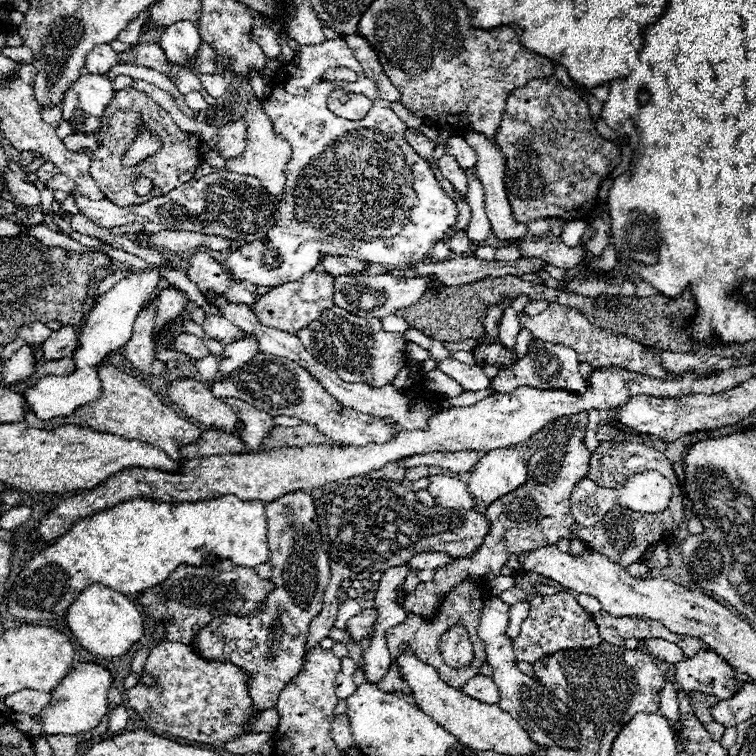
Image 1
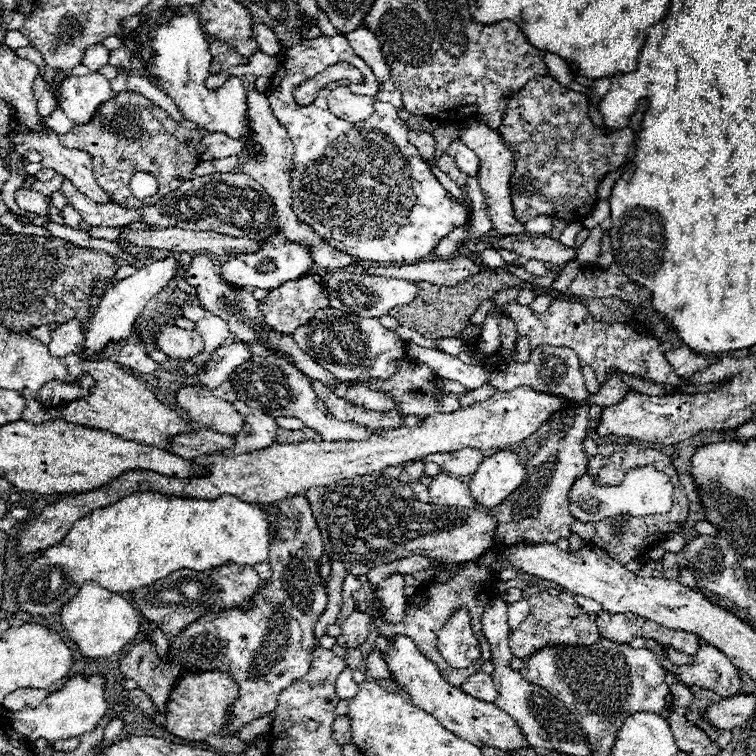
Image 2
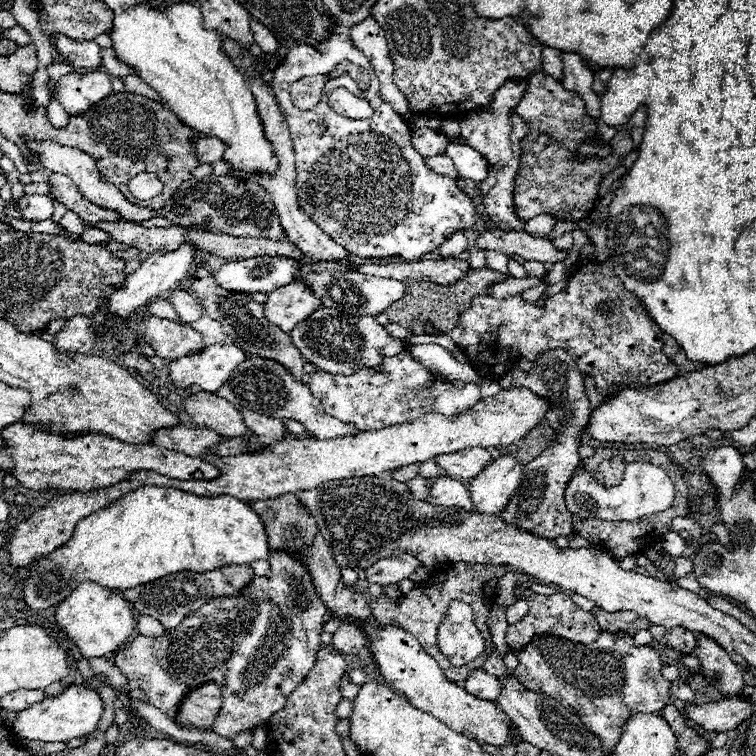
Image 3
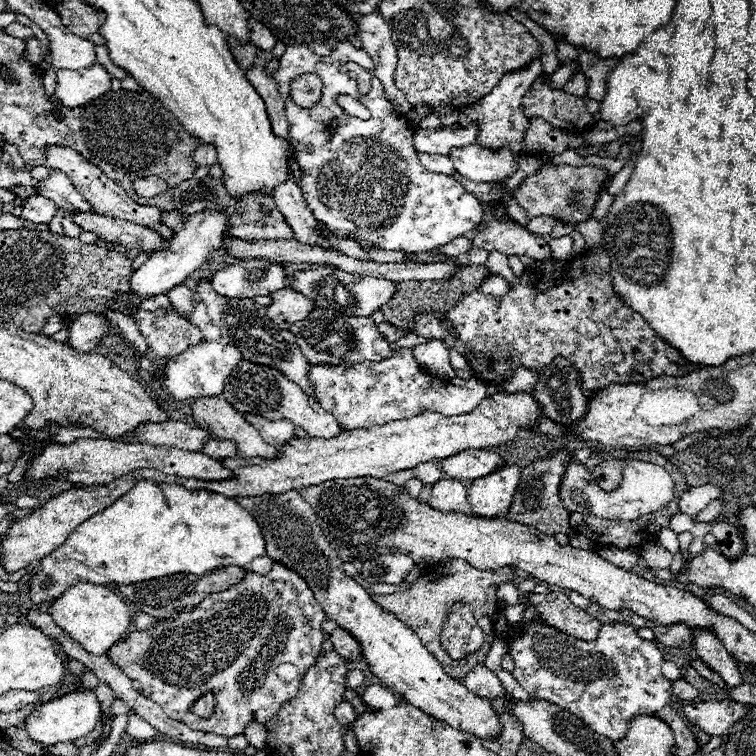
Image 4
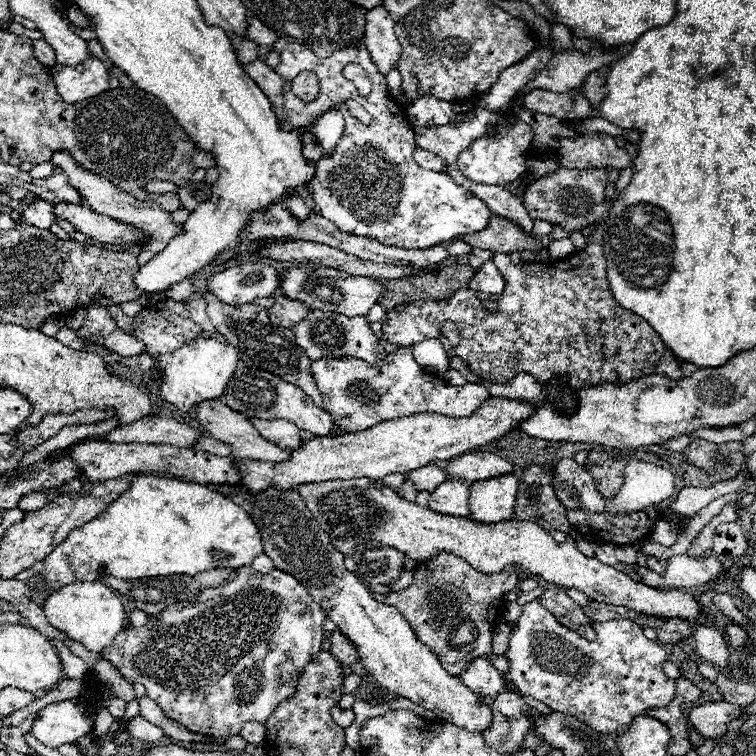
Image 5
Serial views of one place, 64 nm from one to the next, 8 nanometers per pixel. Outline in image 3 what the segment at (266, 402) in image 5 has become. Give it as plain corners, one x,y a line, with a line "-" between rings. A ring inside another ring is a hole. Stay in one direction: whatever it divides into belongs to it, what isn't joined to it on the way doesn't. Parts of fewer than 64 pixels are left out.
250,356
248,360
244,360
230,374
230,378
224,382
224,386
220,386
216,390
216,394
222,396
224,400
230,400
230,404
250,408
250,410
254,410
258,414
266,414
270,418
292,418
292,420
298,420
316,438
332,440
332,438
340,438
340,436
356,436
360,432
354,424
344,424
338,418
326,414
322,404
320,404
320,400
316,396
312,396
310,388
306,384
300,384
286,370
286,366
278,364
276,360

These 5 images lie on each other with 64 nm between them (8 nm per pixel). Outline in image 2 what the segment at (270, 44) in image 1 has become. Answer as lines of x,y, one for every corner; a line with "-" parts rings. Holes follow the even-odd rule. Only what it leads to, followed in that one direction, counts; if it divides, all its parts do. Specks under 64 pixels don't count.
254,24
252,32
254,32
254,40
258,42
258,46
260,46
260,50
264,54
276,56
280,52
282,46
280,46
280,40
276,38
276,34
274,34
272,28
268,28
266,24

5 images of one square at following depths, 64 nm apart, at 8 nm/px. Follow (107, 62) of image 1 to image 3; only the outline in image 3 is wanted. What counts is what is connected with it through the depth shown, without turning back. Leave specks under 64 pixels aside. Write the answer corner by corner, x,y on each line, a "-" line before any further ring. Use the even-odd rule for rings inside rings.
56,36
56,46
60,50
60,60
68,58
72,66
96,70
102,64
100,46
96,42
72,42
64,36

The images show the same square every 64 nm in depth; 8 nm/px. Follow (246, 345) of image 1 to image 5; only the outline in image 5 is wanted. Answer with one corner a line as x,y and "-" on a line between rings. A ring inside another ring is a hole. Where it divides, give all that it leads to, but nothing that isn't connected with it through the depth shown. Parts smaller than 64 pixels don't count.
196,338
194,342
184,344
174,354
162,354
158,360
160,360
160,368
164,370
164,380
160,384
162,396
186,412
188,408
196,406
202,400
222,396
230,376
236,370
240,356
236,348
222,344
214,338

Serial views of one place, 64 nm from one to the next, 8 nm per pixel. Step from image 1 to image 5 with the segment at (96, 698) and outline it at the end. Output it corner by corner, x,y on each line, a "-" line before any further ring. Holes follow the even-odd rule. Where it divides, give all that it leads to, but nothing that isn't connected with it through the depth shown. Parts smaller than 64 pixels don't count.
78,698
54,702
36,714
30,734
48,748
76,744
92,732
96,704
84,704

